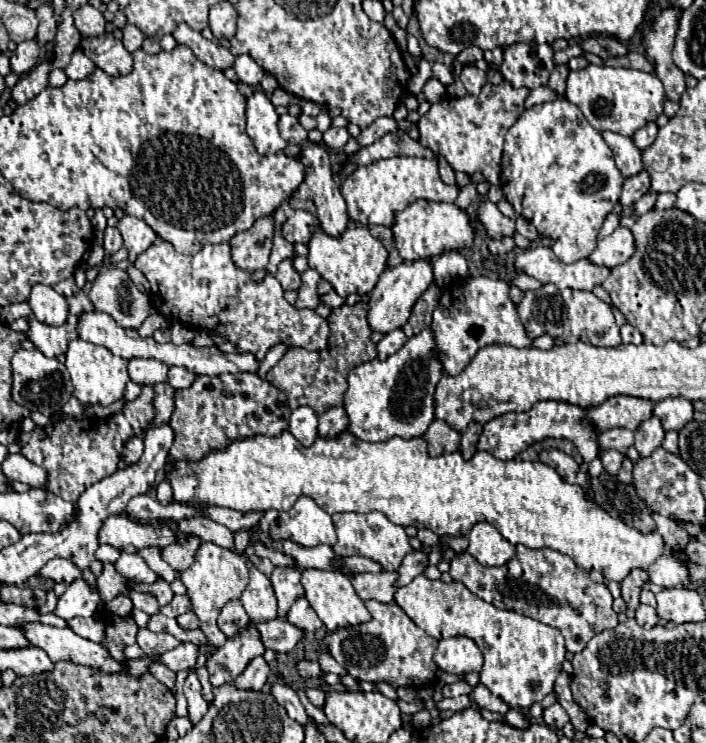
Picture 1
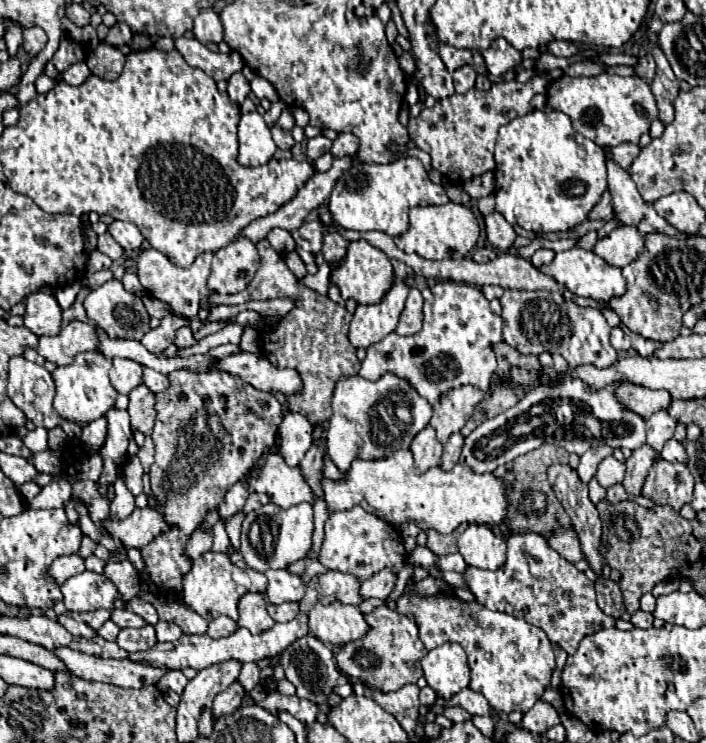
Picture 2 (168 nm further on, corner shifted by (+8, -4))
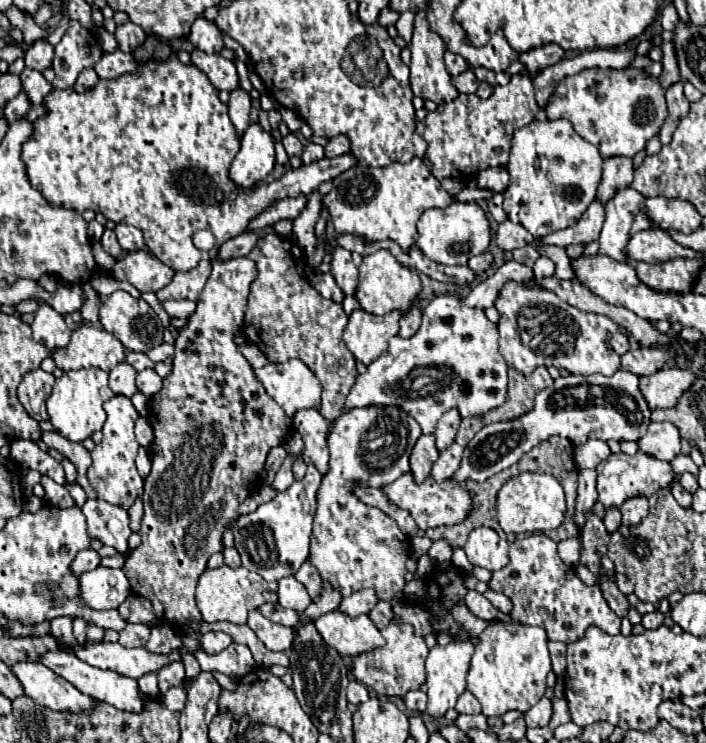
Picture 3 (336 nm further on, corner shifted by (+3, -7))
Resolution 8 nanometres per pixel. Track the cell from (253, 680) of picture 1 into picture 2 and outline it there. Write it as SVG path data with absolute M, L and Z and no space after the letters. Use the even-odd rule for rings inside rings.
M234 682L232 686L228 686L224 692L220 692L216 698L214 698L214 704L212 704L212 718L216 720L216 718L220 718L220 716L228 716L228 714L234 714L238 708L240 708L240 704L242 704L242 700L244 700L244 694L246 694L246 690L238 684L238 682Z

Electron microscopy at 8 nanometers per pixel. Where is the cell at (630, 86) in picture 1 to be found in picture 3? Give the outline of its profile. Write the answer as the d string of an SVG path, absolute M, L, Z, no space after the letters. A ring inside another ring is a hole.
M585 69L573 77L565 77L553 91L545 111L547 119L567 119L571 121L573 129L589 143L595 143L599 153L603 157L613 155L625 155L633 157L641 149L645 149L645 143L659 133L665 117L665 89L657 83L657 77L645 77L641 69Z

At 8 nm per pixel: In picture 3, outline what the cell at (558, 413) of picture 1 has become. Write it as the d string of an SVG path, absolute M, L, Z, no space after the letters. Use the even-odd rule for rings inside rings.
M617 371L611 377L605 375L567 375L567 377L557 377L555 383L543 391L539 391L535 395L533 401L533 409L523 413L517 419L511 421L499 421L499 423L489 423L485 425L465 447L465 455L461 461L461 467L455 473L455 481L485 481L489 477L493 477L495 473L515 465L525 453L529 453L533 447L537 447L539 443L551 439L551 437L565 437L569 439L573 445L583 445L589 439L601 439L601 441L609 441L615 439L619 443L623 441L639 441L645 433L647 427L651 423L649 419L651 411L647 407L647 401L641 397L639 391L639 377L629 373L629 371Z

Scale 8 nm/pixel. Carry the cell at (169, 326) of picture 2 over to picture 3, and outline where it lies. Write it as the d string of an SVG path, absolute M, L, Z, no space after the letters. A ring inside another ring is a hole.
M161 343L159 347L153 347L147 351L147 357L157 361L173 361L173 345L171 343Z

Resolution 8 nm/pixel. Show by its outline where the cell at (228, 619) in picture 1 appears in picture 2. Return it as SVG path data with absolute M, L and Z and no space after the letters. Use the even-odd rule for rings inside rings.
M218 616L218 618L214 618L210 624L208 624L208 636L210 638L226 638L226 636L230 636L234 630L238 628L238 624L232 620L232 618L228 618L228 616Z

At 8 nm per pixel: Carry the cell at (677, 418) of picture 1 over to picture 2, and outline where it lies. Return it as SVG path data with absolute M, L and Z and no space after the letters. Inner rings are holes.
M666 410L652 414L646 420L648 446L652 446L652 450L660 452L664 448L664 444L674 436L674 428L676 428L676 420Z

